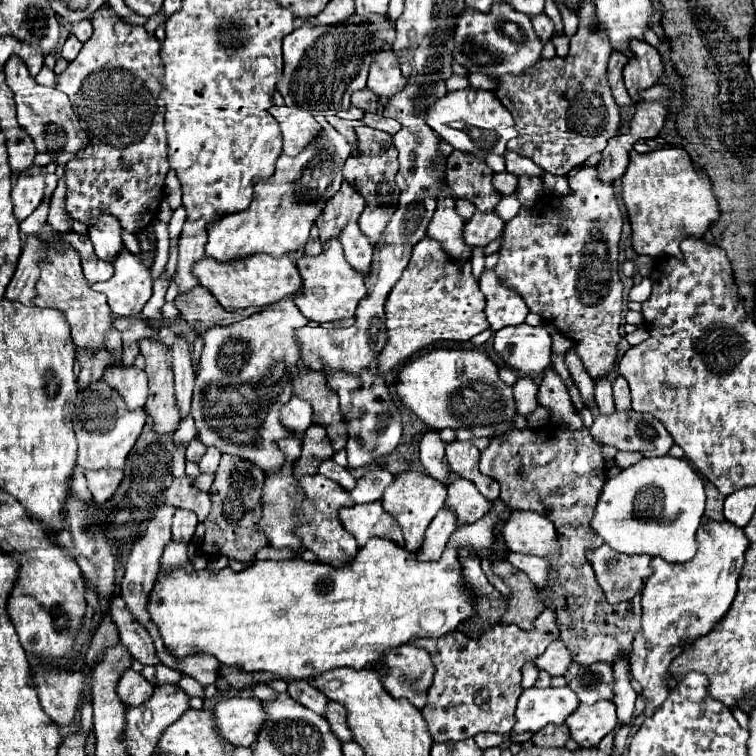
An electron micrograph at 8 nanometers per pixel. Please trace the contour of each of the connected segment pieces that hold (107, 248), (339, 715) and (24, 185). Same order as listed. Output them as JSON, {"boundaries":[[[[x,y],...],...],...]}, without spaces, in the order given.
{"boundaries":[[[[101,215],[99,221],[95,225],[89,227],[87,235],[95,247],[95,253],[99,255],[99,259],[113,263],[115,257],[119,255],[119,251],[123,249],[123,241],[121,241],[121,225],[115,217],[111,215]]],[[[329,701],[327,703],[327,713],[325,713],[325,719],[329,721],[329,727],[331,727],[331,733],[339,739],[339,741],[351,741],[351,731],[347,727],[347,717],[345,717],[345,707],[335,703],[335,701]]],[[[33,167],[29,173],[21,173],[13,187],[13,203],[15,203],[15,217],[19,221],[27,219],[43,201],[45,189],[45,167]]]]}

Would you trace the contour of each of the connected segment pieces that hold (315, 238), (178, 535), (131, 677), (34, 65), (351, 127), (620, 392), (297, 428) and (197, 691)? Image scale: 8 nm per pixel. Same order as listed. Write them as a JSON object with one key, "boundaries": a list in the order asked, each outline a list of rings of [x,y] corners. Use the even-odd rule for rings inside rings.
{"boundaries":[[[[313,225],[311,227],[311,235],[309,235],[309,241],[305,243],[305,253],[307,255],[317,255],[321,253],[323,247],[321,247],[321,241],[319,241],[319,235],[317,235],[317,227]]],[[[177,509],[175,517],[173,517],[173,539],[189,543],[191,537],[193,537],[193,533],[195,533],[197,523],[199,521],[197,521],[195,513],[191,513],[187,509]]],[[[127,669],[121,679],[119,679],[119,687],[117,687],[117,693],[121,697],[121,701],[129,707],[135,707],[135,705],[141,705],[145,703],[151,693],[153,693],[153,685],[143,677],[139,675],[137,671],[133,669]]],[[[23,45],[23,61],[27,63],[27,67],[29,67],[29,73],[35,77],[39,71],[41,71],[41,67],[43,67],[43,53],[41,53],[41,49],[39,47],[33,47],[33,45]]],[[[337,115],[335,117],[331,117],[329,119],[329,123],[335,127],[335,129],[339,129],[339,133],[343,133],[347,139],[349,139],[349,143],[353,145],[353,155],[357,153],[357,137],[355,137],[355,127],[357,125],[361,125],[357,119],[339,119]]],[[[623,377],[615,379],[613,397],[615,397],[617,411],[631,411],[631,393],[629,393],[629,385],[627,385],[627,381]]],[[[293,395],[289,403],[281,407],[281,423],[295,433],[305,433],[313,425],[311,403]]],[[[183,675],[183,679],[177,683],[189,697],[203,697],[203,685],[201,683],[197,683],[193,677],[187,677],[187,675]]]]}

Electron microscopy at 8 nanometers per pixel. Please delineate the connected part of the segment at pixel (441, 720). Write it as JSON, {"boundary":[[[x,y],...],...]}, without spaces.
{"boundary":[[[545,609],[533,629],[523,631],[517,625],[497,623],[479,639],[467,639],[463,633],[451,631],[439,639],[409,641],[425,649],[437,669],[427,694],[427,705],[421,709],[433,741],[463,741],[481,731],[509,733],[515,725],[515,707],[521,695],[521,669],[527,661],[535,661],[551,641],[559,637],[553,609]]]}

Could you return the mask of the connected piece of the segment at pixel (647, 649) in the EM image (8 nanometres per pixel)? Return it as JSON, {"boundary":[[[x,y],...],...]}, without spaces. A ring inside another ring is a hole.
{"boundary":[[[705,521],[697,531],[697,555],[691,561],[667,563],[659,557],[651,559],[653,575],[643,581],[641,591],[643,623],[631,651],[631,675],[641,683],[645,717],[651,717],[669,693],[663,677],[673,657],[683,651],[683,645],[707,635],[731,607],[747,547],[749,539],[741,527],[727,521]]]}

